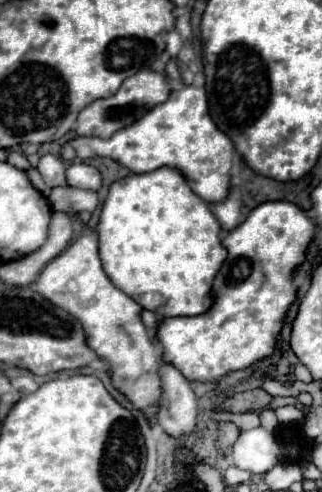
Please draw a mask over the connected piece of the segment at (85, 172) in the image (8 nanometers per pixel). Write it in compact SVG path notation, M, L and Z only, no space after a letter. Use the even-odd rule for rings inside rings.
M85 163L71 165L67 169L67 175L69 175L71 187L89 189L89 191L99 191L101 189L101 173L91 165L85 165Z

